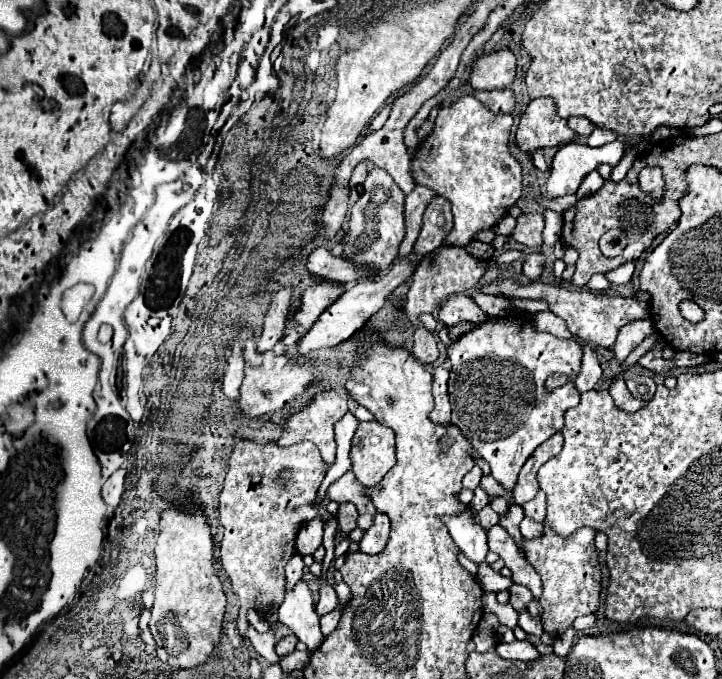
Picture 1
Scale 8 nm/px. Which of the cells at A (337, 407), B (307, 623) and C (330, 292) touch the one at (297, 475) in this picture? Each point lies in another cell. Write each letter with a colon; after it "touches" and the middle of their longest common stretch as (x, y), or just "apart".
A: touches (312, 443)
B: touches (282, 600)
C: apart

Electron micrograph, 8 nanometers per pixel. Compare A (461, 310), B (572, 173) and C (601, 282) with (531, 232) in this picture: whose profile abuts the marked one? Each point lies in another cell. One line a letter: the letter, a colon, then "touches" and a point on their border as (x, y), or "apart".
A: apart
B: apart
C: apart

